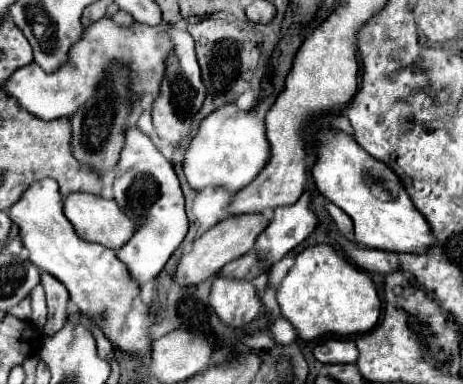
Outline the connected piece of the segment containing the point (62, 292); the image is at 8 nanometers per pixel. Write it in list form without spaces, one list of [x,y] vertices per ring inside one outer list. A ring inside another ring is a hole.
[[[43,273],[41,275],[41,285],[47,293],[47,323],[45,323],[45,333],[53,335],[59,327],[65,325],[67,319],[67,301],[69,301],[69,293],[63,287],[63,283],[59,283],[53,275]]]

